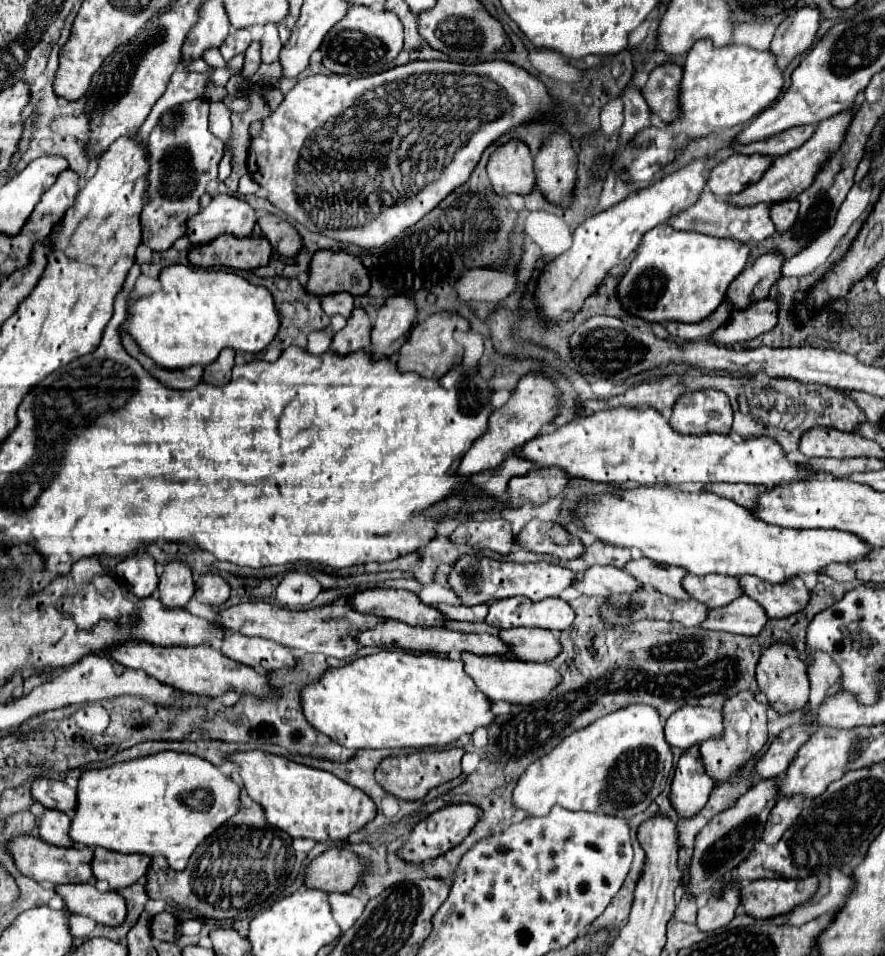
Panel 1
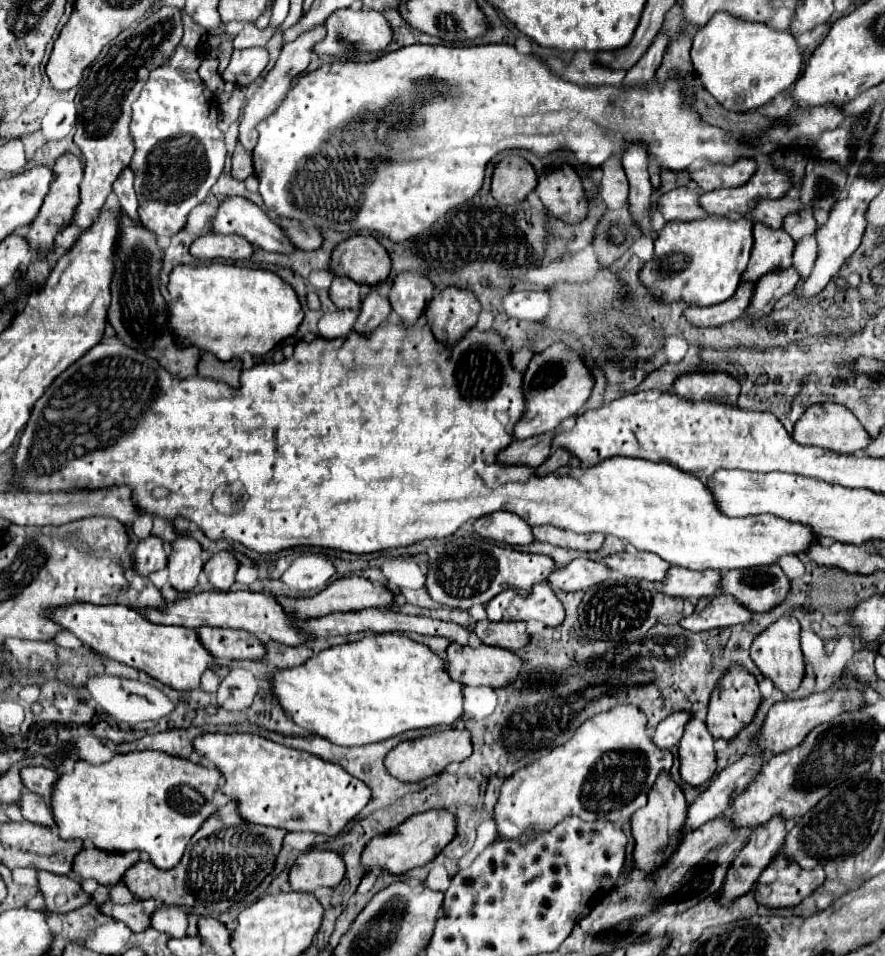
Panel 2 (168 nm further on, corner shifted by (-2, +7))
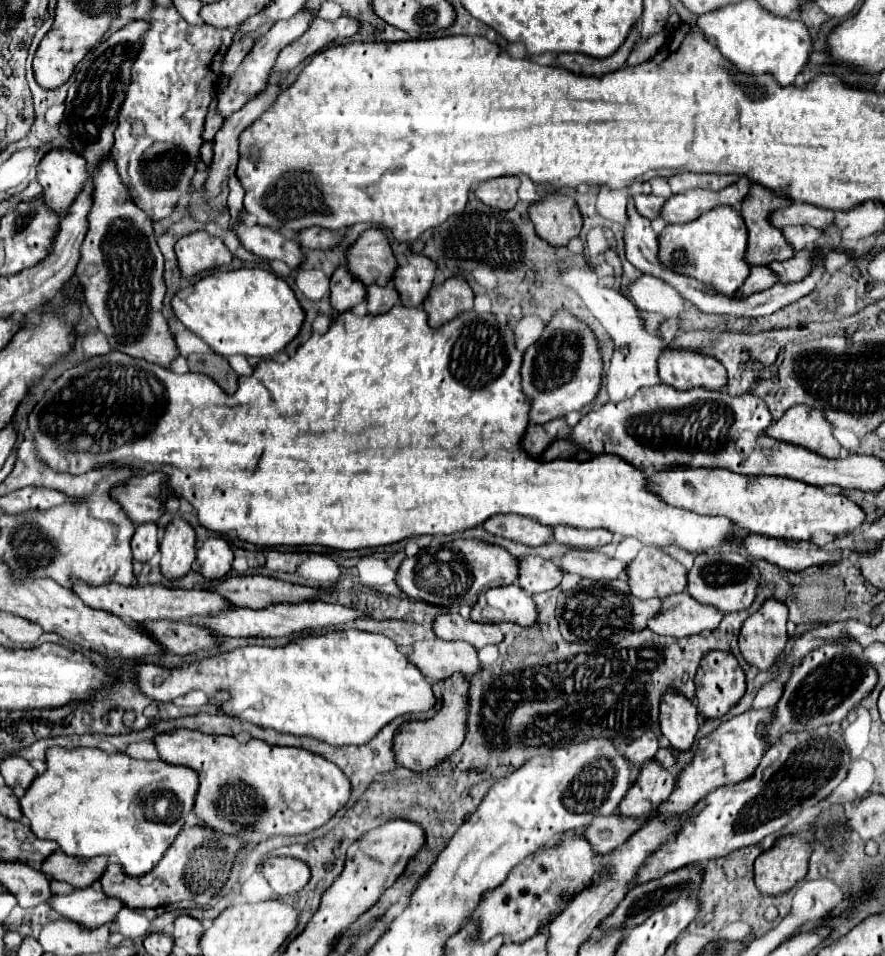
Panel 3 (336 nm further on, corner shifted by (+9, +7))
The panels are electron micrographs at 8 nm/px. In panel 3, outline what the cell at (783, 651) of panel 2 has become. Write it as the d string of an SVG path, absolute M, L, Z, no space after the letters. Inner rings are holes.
M777 599L765 601L741 627L739 649L743 659L761 671L771 669L787 645L785 623L787 607Z

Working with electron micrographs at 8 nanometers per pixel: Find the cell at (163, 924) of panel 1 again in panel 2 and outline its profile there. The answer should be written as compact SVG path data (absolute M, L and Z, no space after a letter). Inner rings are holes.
M146 899L146 901L134 901L134 903L126 903L126 905L118 905L112 901L100 903L98 911L114 917L116 921L126 923L134 933L144 931L150 927L150 915L156 909L156 901L154 899Z

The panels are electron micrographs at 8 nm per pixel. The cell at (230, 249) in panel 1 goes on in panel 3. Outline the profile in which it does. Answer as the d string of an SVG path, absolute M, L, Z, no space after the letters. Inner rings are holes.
M195 231L181 237L175 245L175 253L179 259L179 269L185 277L191 277L205 269L227 265L233 259L227 245L219 237L211 237L205 231Z

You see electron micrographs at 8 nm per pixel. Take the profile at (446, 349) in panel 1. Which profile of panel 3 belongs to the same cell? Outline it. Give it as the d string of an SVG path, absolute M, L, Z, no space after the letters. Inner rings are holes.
M449 277L441 285L431 287L423 301L423 309L429 315L429 325L437 329L457 315L473 309L473 291L463 277Z

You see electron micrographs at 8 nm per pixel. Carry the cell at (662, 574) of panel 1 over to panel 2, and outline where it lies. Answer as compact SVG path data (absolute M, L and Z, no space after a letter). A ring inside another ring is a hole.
M626 551L622 553L614 553L602 559L610 571L618 571L626 577L634 577L634 579L646 579L646 581L660 581L666 571L668 571L668 563L662 563L662 559L658 559L658 555L650 555L648 551L638 551L636 555L630 555Z

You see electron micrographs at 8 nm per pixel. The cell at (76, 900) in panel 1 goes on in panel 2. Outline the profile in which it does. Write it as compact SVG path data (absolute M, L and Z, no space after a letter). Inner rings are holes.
M36 871L38 889L44 895L44 909L48 913L68 913L84 903L88 903L90 895L82 891L80 883L66 875L54 875L48 871Z

